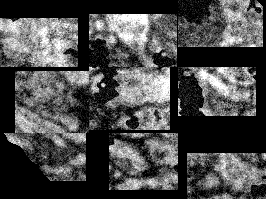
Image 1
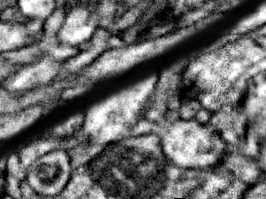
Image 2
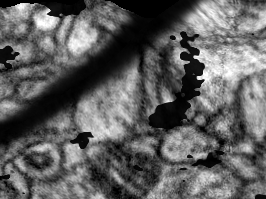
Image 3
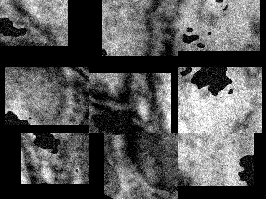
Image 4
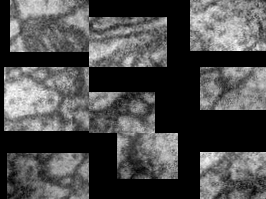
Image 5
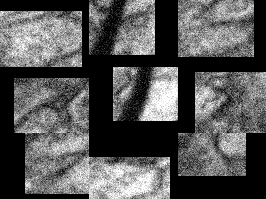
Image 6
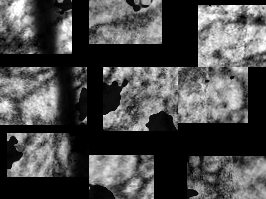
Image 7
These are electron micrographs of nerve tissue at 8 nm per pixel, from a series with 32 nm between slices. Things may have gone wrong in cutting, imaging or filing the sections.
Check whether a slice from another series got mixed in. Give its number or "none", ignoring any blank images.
4

